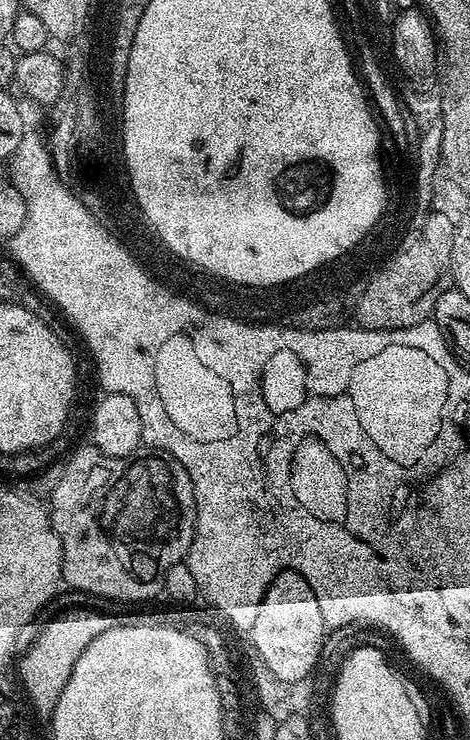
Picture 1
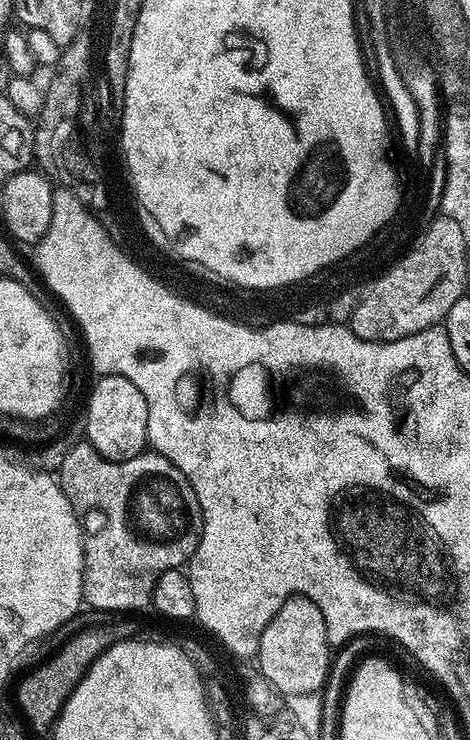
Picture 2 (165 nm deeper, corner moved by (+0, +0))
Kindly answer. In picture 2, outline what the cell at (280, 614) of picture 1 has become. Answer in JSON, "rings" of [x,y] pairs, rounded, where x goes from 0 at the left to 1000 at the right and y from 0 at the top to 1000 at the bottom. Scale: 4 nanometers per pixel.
{"rings":[[[615,805],[574,835],[553,858],[549,901],[585,934],[609,939],[647,938],[664,930],[687,931],[702,899],[702,872],[694,835],[660,808]]]}

